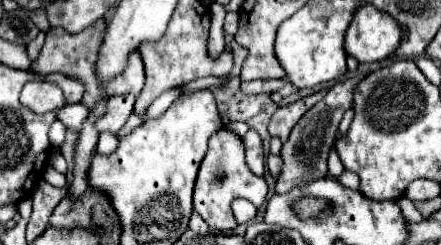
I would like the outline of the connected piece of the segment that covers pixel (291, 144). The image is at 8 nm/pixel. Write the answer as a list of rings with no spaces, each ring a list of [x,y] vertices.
[[[359,73],[357,77],[351,77],[351,79],[345,79],[345,81],[337,83],[337,85],[333,85],[329,89],[329,93],[325,95],[325,99],[321,103],[317,103],[309,113],[305,113],[301,117],[301,121],[293,127],[289,139],[283,143],[283,149],[281,149],[283,169],[281,169],[279,177],[277,177],[275,193],[281,195],[281,193],[291,191],[293,187],[303,187],[305,183],[327,177],[327,157],[329,157],[329,151],[331,151],[333,141],[337,137],[339,121],[341,121],[343,113],[353,105],[353,91],[365,77],[367,75]]]

